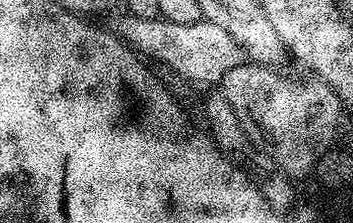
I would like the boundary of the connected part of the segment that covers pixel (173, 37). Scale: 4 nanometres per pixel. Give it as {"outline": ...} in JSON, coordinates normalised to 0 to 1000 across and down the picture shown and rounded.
{"outline":[[[354,72],[337,130],[346,188],[377,211],[391,242],[414,265],[436,260],[436,283],[482,296],[501,332],[504,354],[527,350],[535,368],[603,368],[620,377],[643,323],[677,305],[688,287],[688,229],[637,130],[620,108],[586,94],[552,108],[496,108],[470,81],[439,90],[394,90],[374,72]]]}

